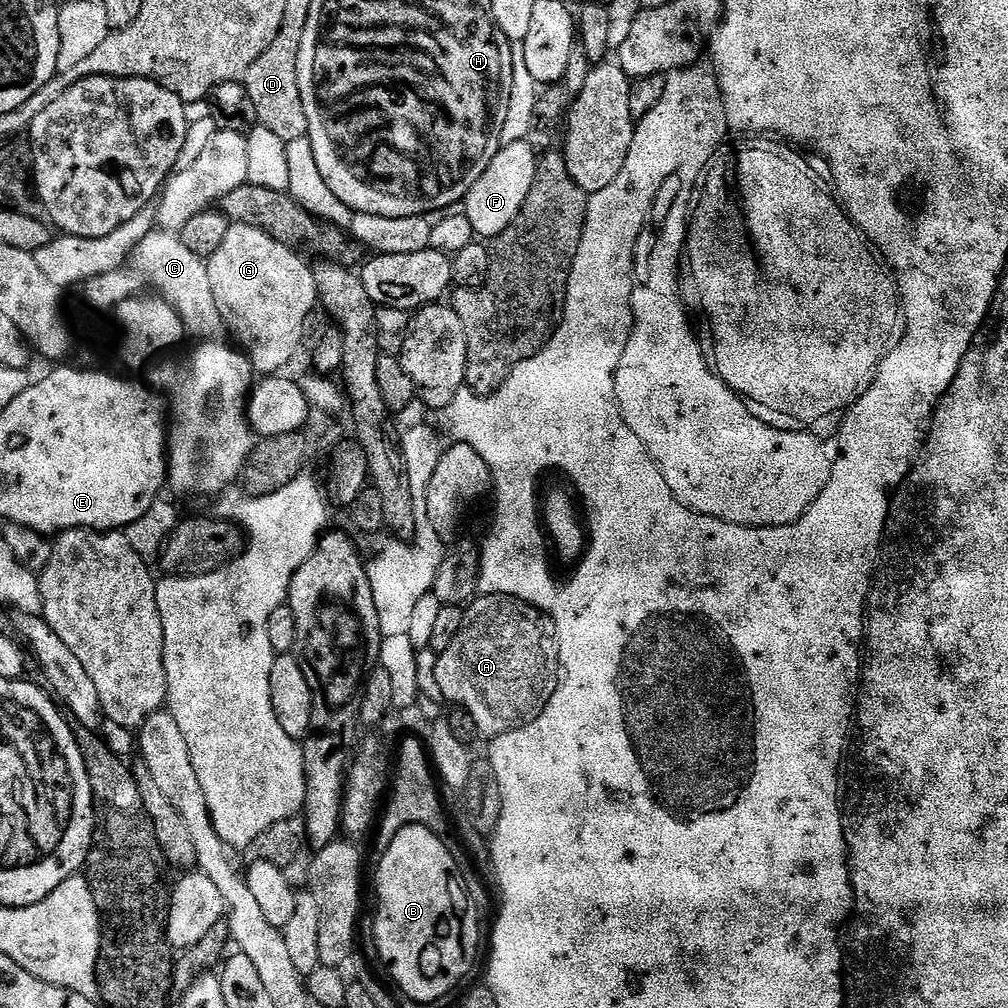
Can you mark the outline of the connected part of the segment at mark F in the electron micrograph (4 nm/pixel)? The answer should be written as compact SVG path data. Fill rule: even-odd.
M524 140L505 143L500 153L490 162L486 174L474 182L468 195L463 197L462 211L470 218L470 226L474 226L477 237L495 238L500 236L518 218L524 208L526 198L536 181L536 165L538 152L535 152Z

